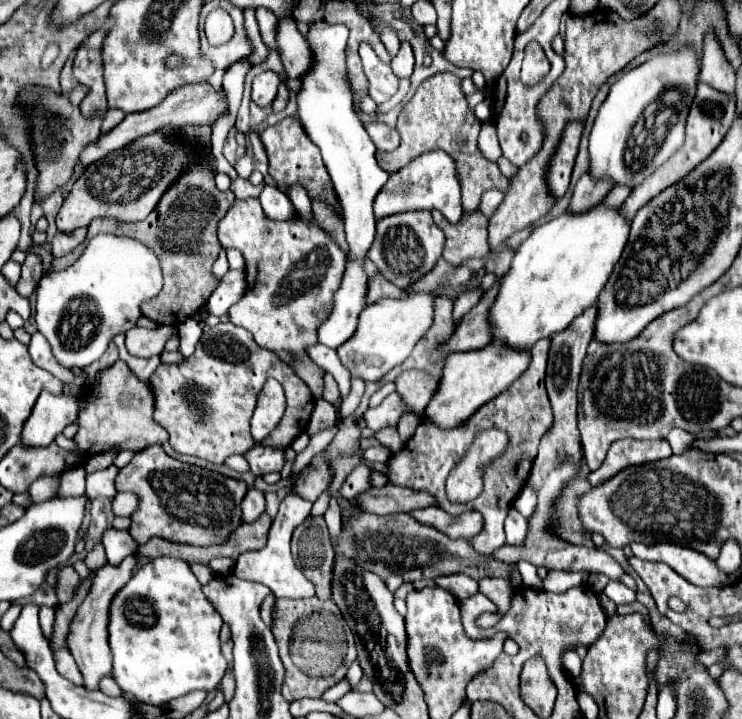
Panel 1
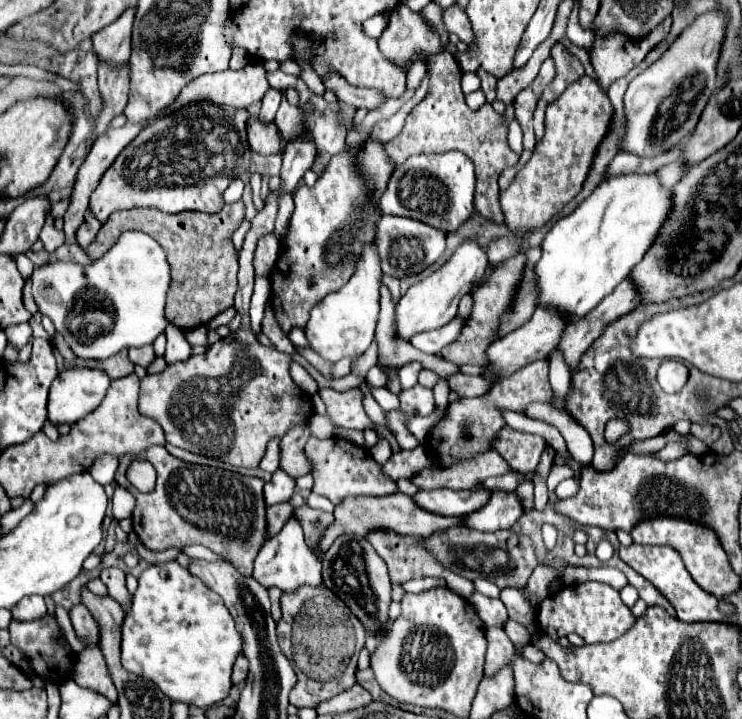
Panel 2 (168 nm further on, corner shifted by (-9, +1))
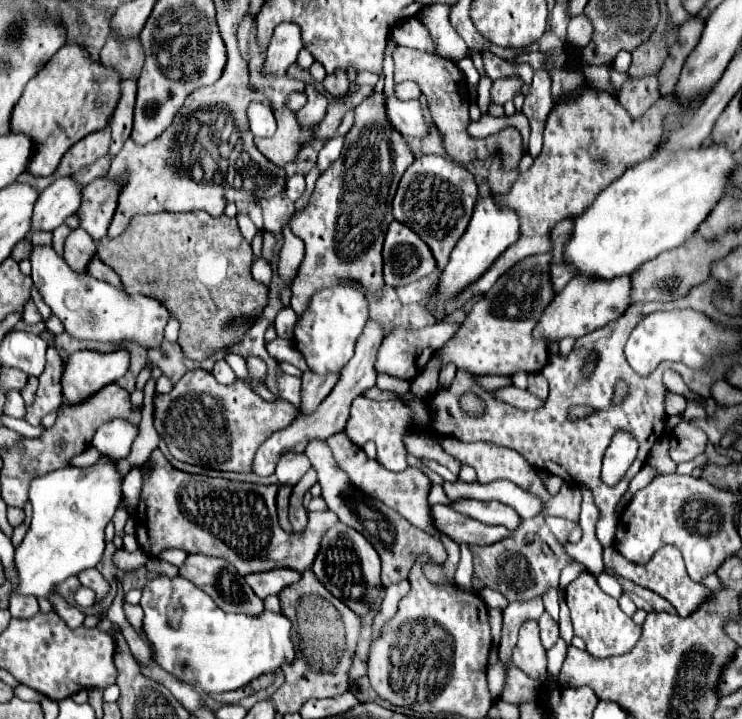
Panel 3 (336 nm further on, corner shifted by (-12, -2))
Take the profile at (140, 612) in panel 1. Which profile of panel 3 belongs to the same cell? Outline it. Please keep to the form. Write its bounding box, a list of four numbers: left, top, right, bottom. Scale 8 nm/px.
[140,575,294,697]

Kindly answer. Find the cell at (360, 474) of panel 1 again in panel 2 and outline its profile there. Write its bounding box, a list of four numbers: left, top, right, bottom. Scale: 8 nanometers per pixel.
[383,446,431,478]

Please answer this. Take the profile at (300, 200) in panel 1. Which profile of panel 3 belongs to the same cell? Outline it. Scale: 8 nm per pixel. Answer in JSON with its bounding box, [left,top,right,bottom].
[316,135,345,173]

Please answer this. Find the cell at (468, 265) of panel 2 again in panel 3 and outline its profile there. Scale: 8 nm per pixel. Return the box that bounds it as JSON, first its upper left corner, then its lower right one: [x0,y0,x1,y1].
[428,197,520,323]

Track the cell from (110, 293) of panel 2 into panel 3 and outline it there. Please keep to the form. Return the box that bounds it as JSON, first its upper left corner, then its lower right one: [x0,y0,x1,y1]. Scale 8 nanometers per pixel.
[30,247,170,349]

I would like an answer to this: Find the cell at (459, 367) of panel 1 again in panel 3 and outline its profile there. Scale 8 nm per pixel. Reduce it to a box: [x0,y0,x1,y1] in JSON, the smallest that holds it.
[532,277,630,343]

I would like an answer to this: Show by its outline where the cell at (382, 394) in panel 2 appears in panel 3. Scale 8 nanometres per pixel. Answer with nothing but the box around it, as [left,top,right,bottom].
[294,286,370,375]

